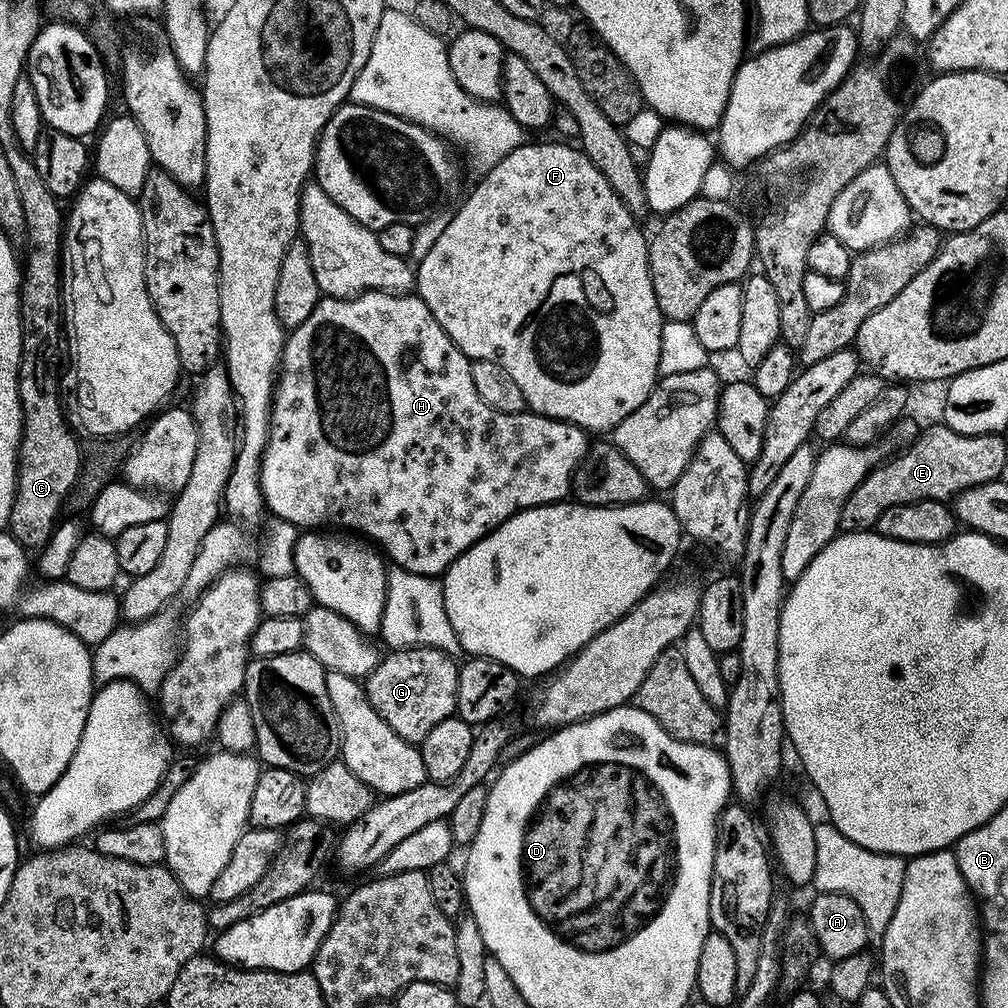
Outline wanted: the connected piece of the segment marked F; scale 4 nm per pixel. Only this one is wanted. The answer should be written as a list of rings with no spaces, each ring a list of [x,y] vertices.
[[[525,142],[510,154],[506,154],[506,158],[502,158],[502,162],[498,162],[493,168],[487,169],[481,175],[484,177],[473,186],[472,193],[464,200],[464,205],[453,216],[450,216],[446,230],[438,236],[438,242],[434,242],[434,246],[430,246],[430,254],[426,254],[426,258],[422,258],[415,265],[414,288],[426,302],[426,306],[430,306],[430,314],[434,314],[434,318],[438,318],[438,326],[442,326],[442,330],[446,330],[446,334],[468,355],[469,360],[498,362],[498,366],[502,366],[502,370],[506,370],[506,374],[510,374],[510,378],[514,378],[514,382],[518,382],[518,387],[522,389],[522,394],[526,398],[528,408],[531,411],[541,416],[550,416],[554,420],[565,420],[567,424],[577,424],[579,428],[592,434],[604,431],[604,433],[607,433],[609,430],[616,428],[618,422],[622,422],[622,418],[626,418],[626,414],[638,410],[638,406],[642,406],[642,402],[646,402],[646,398],[652,393],[652,389],[656,387],[656,381],[661,375],[659,356],[662,354],[662,334],[665,319],[658,310],[658,298],[654,294],[654,286],[650,278],[646,232],[644,236],[643,230],[636,225],[639,224],[637,217],[632,215],[632,211],[622,202],[622,198],[618,198],[618,194],[614,194],[614,190],[610,186],[610,182],[606,182],[602,170],[598,170],[598,166],[594,166],[594,162],[590,162],[590,158],[584,151],[576,146],[571,148],[572,144],[568,142],[558,143],[560,144],[531,144],[531,142]]]

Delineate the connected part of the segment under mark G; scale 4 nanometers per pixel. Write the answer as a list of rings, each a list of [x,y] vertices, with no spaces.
[[[397,648],[381,659],[363,685],[370,706],[378,710],[390,730],[407,744],[419,746],[438,722],[456,712],[459,678],[457,661],[440,648]]]

